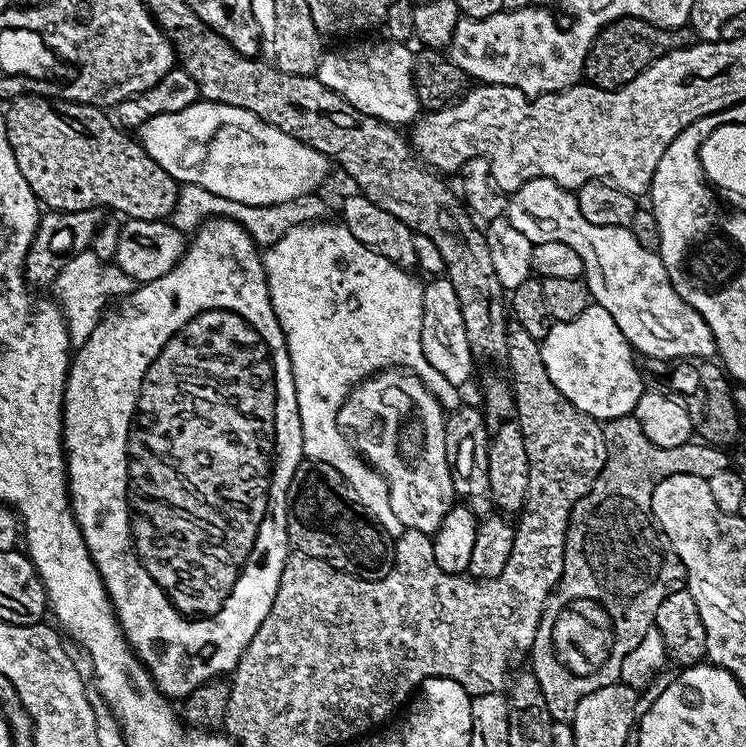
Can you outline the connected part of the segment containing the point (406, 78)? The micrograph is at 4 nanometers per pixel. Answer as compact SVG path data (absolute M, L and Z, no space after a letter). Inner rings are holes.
M380 38L377 44L352 44L349 48L325 51L315 77L334 90L350 106L362 110L362 114L378 118L393 126L411 125L421 115L420 95L412 77L414 52L408 44L399 44L387 38Z

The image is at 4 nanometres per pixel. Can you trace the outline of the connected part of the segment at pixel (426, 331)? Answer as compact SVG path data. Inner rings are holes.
M432 278L424 284L422 298L422 354L426 354L426 362L446 378L446 382L457 386L472 376L474 357L470 350L470 342L466 342L466 326L462 322L462 306L458 302L458 294L447 278Z

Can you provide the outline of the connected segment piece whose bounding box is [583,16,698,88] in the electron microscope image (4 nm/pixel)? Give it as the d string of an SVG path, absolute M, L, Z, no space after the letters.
M617 16L615 20L608 21L594 38L584 63L583 79L596 88L621 88L623 84L629 84L631 80L638 78L638 74L645 72L658 58L662 58L679 48L688 48L697 43L697 40L696 33L688 26L659 28L657 24L639 20L637 16Z

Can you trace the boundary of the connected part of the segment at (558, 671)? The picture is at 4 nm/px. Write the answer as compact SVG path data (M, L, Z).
M635 415L607 421L606 435L608 437L608 460L604 463L604 469L598 474L598 478L592 484L591 490L572 507L572 513L568 519L568 529L566 530L564 565L562 566L560 581L557 582L548 605L544 607L544 616L540 620L540 628L536 632L536 637L530 649L530 657L532 656L530 670L538 678L538 686L542 690L542 698L546 702L548 713L552 715L553 721L556 722L571 722L576 713L578 702L582 697L586 694L594 694L594 690L602 690L602 686L610 686L619 681L620 667L626 658L626 654L630 654L630 650L634 650L634 646L638 646L638 642L642 642L642 634L649 632L655 625L658 606L662 606L664 599L672 592L681 591L685 587L684 568L680 565L680 560L672 549L672 543L664 537L664 533L660 531L652 514L652 495L658 486L658 482L662 482L674 474L694 474L698 478L707 481L710 478L714 478L714 474L722 474L722 470L730 467L728 456L724 453L727 451L715 444L689 442L673 448L654 446L654 442L650 442L646 438L646 434L642 434L642 426L636 420Z

